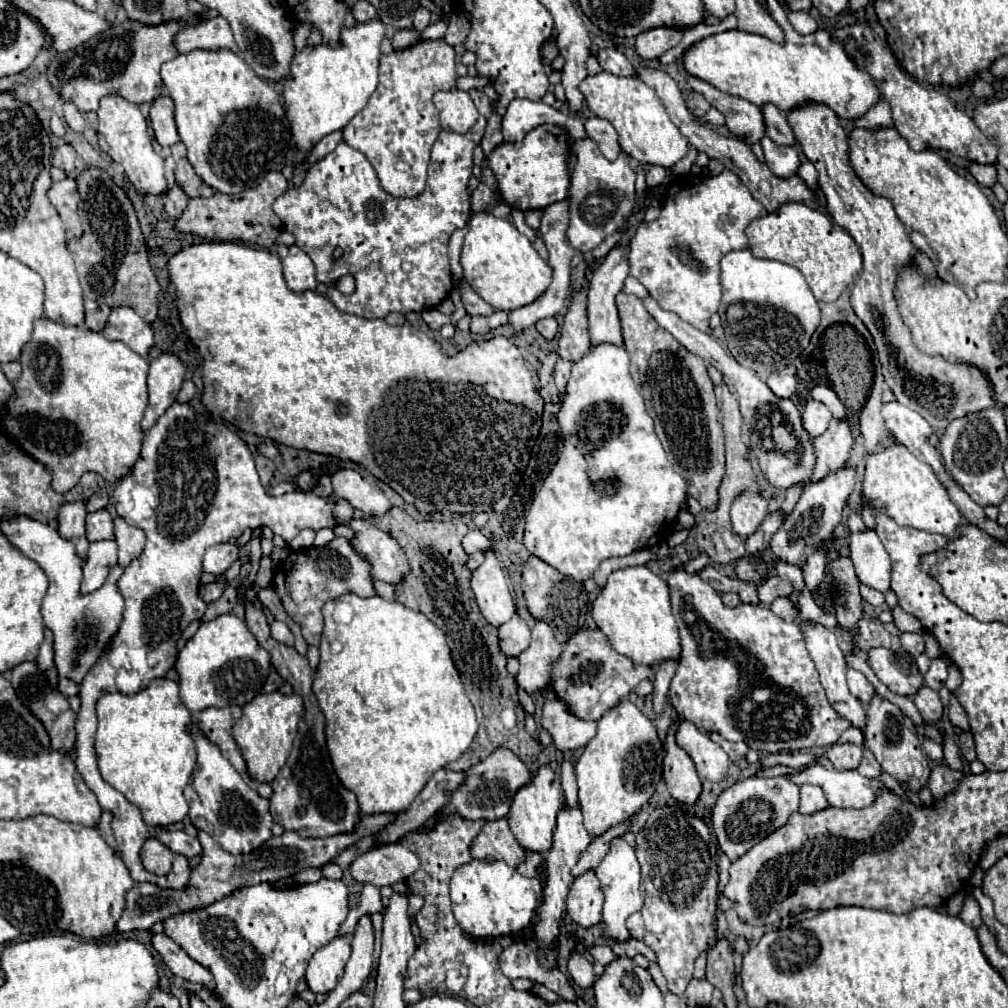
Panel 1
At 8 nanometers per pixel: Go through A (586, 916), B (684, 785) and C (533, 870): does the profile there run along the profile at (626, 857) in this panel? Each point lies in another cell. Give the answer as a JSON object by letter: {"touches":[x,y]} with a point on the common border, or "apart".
{"A":{"touches":[602,893]},"B":"apart","C":"apart"}

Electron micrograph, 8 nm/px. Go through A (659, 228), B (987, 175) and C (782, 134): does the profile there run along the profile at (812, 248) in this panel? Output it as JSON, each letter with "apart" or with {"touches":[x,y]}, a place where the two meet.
{"A":{"touches":[748,224]},"B":"apart","C":"apart"}

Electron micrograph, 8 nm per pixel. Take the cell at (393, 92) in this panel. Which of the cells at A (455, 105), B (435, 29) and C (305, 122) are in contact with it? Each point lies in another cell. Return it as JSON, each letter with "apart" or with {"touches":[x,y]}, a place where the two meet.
{"A":{"touches":[437,107]},"B":{"touches":[431,39]},"C":{"touches":[370,96]}}

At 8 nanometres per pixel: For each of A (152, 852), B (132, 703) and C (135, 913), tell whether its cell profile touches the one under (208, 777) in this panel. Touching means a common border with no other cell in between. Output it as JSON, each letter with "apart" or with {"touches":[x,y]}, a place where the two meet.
{"A":"apart","B":{"touches":[192,736]},"C":{"touches":[227,850]}}

